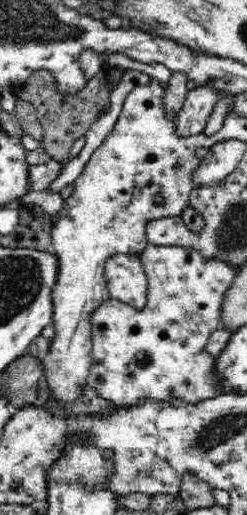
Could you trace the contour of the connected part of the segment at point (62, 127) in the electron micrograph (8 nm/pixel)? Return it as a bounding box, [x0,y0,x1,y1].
[16,62,123,164]

